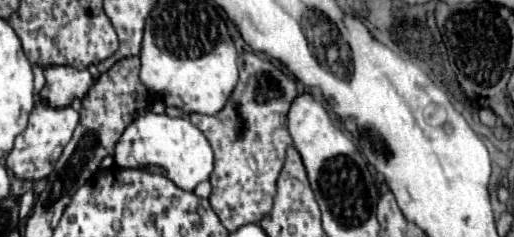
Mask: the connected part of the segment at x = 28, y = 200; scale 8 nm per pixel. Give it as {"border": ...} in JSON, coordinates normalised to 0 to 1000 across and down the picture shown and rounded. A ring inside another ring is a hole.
{"border":[[[62,797],[49,810],[37,852],[37,920],[49,924],[54,916],[56,895],[64,882],[64,869],[68,861],[68,827]]]}

